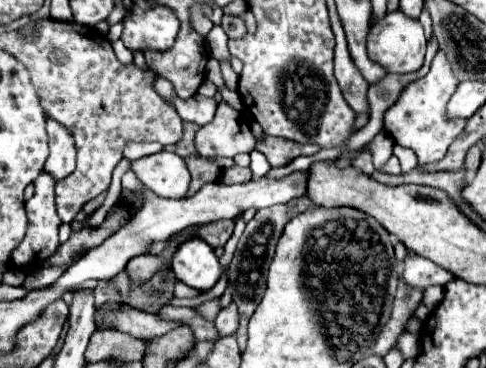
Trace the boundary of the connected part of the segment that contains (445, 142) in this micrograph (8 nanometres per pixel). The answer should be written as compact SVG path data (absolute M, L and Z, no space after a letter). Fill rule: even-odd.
M438 51L430 65L430 71L424 77L410 81L402 89L398 101L384 113L384 129L390 133L390 137L398 145L410 147L416 153L418 165L438 163L446 155L450 143L466 127L466 119L460 119L460 117L448 119L448 115L446 115L446 103L452 97L452 93L456 91L458 83L460 81L456 79L456 75L452 71L452 65L450 65L446 53Z

